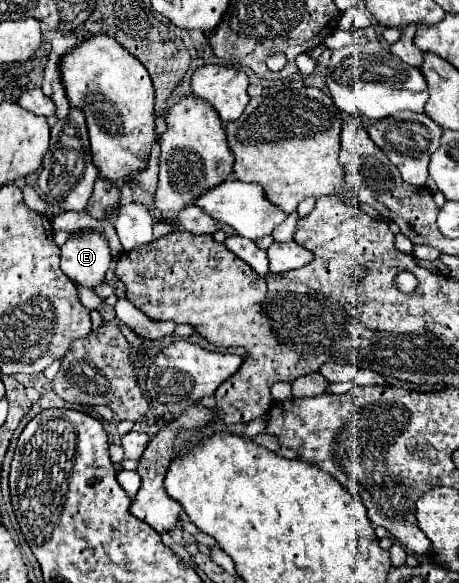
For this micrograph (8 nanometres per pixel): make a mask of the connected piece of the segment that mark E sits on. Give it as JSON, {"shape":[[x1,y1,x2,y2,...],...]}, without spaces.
{"shape":[[80,230,80,236,70,236,60,248,60,268,62,272,88,288,94,288,104,280,110,268,112,256,108,250,108,240,100,230]]}

